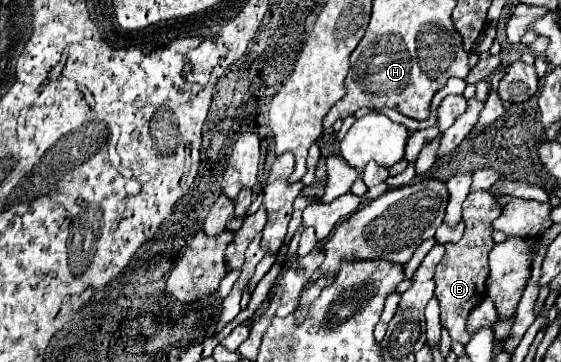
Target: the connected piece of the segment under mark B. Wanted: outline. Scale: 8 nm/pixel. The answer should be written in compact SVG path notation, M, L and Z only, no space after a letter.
M477 191L469 193L463 203L463 221L465 233L457 243L445 245L445 257L435 267L435 295L441 303L441 325L449 331L453 341L467 345L473 339L473 333L467 331L467 317L471 309L485 297L485 281L487 281L487 257L493 249L493 221L503 213L501 197L493 195L491 191Z

